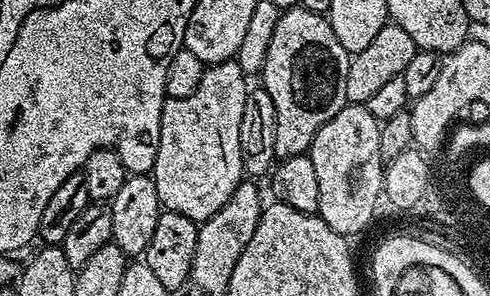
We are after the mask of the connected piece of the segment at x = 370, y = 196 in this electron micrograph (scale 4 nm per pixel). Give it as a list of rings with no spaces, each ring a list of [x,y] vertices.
[[[348,103],[337,117],[325,121],[325,125],[317,129],[317,137],[311,142],[309,154],[321,192],[317,214],[338,235],[361,234],[370,225],[379,199],[381,203],[385,164],[381,157],[380,126],[380,120],[375,119],[364,104]]]

